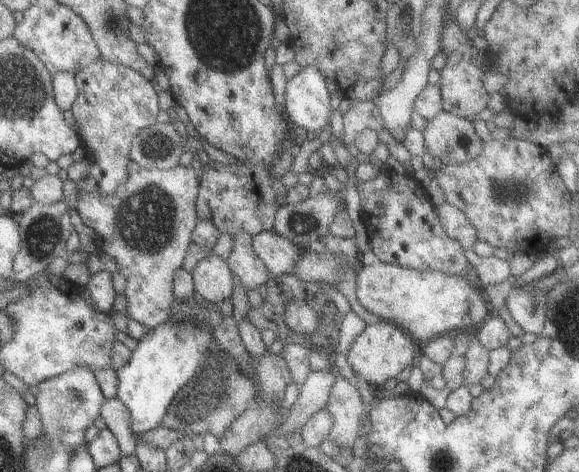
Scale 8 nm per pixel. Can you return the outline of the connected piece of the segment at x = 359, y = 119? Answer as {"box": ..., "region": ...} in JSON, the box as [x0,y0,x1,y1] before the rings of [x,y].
{"box":[335,99,383,146],"region":[[[352,99],[349,110],[342,114],[343,134],[341,138],[335,138],[339,144],[346,146],[354,144],[355,136],[360,130],[383,129],[379,112],[372,100]]]}

